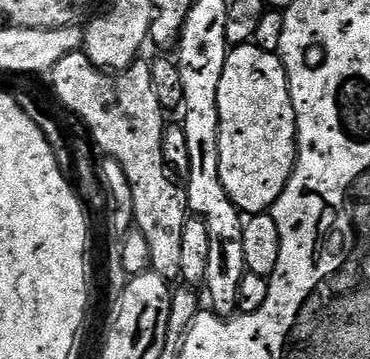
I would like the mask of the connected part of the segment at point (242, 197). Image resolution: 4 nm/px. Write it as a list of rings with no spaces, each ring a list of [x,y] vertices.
[[[253,42],[234,45],[227,53],[225,70],[221,70],[221,87],[217,89],[217,110],[219,111],[219,161],[221,162],[221,186],[225,186],[225,194],[234,202],[236,208],[243,214],[263,214],[271,209],[281,198],[285,186],[295,169],[295,158],[299,154],[299,127],[295,121],[293,98],[287,81],[287,71],[282,60],[273,52],[261,50]]]

